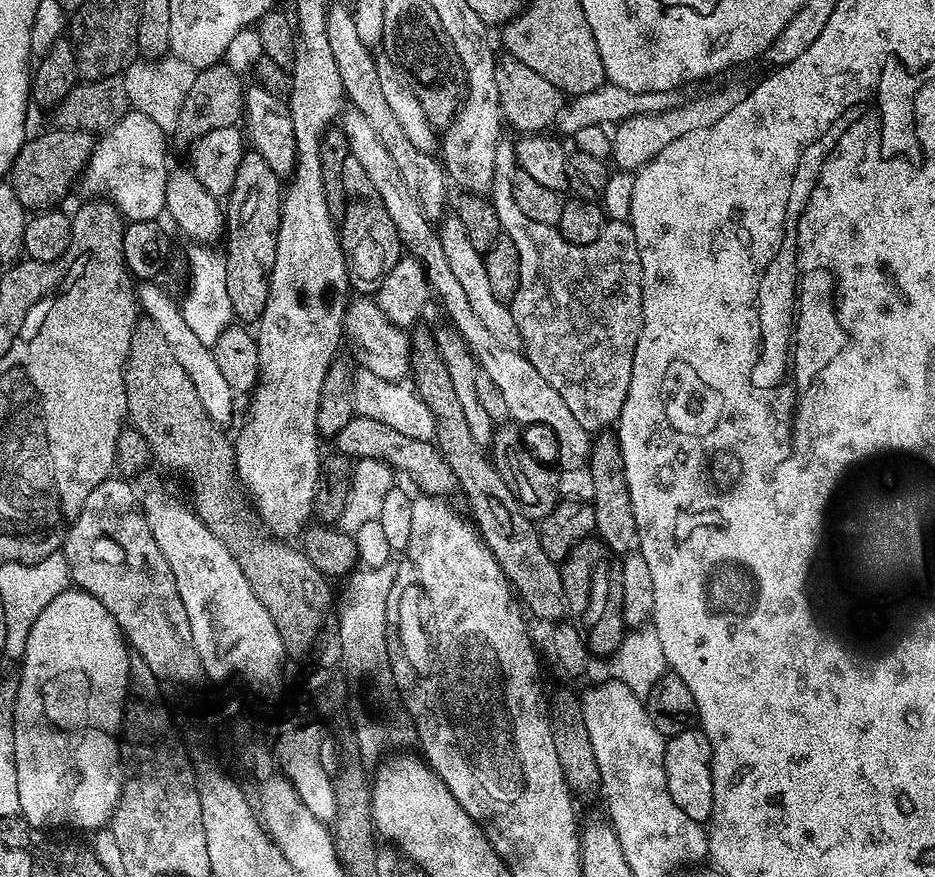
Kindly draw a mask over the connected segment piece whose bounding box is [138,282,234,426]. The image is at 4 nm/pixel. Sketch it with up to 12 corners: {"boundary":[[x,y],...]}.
{"boundary":[[159,283],[139,285],[139,311],[166,338],[208,417],[228,426],[232,387],[211,347]]}

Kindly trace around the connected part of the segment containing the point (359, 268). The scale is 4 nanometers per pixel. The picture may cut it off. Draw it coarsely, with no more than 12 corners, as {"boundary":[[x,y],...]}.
{"boundary":[[342,166],[340,247],[350,284],[372,294],[402,245],[366,170]]}

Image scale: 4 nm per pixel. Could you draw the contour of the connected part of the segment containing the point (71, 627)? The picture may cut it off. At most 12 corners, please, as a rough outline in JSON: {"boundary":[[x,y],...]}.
{"boundary":[[72,586],[30,626],[19,815],[100,828],[120,801],[129,645]]}

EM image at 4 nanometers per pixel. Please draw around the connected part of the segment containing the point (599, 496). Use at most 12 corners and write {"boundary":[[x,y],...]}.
{"boundary":[[592,440],[595,535],[614,554],[637,543],[620,443]]}

